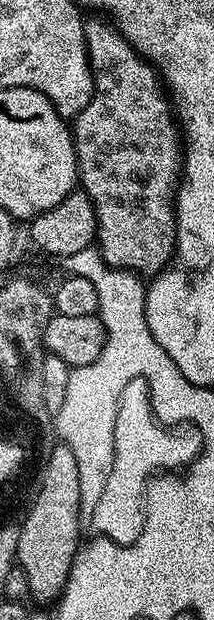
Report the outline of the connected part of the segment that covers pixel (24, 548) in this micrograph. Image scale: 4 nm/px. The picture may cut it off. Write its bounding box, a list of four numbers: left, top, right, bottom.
[17,445,83,603]

